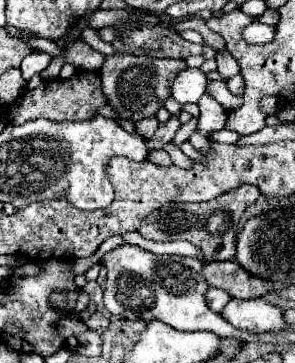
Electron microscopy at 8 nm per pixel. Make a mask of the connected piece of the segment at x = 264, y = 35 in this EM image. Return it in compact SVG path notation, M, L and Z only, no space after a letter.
M254 20L246 30L244 30L244 40L246 42L272 42L274 40L274 26L262 24L260 20Z

